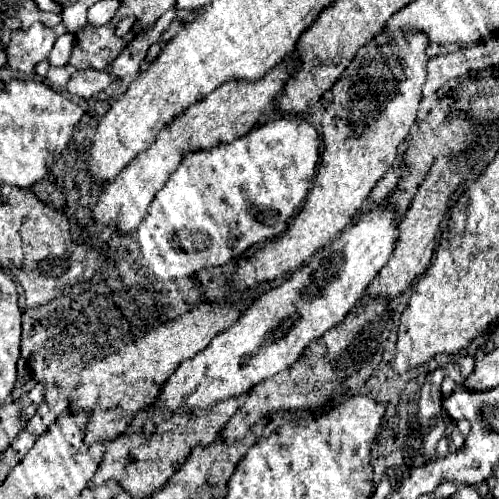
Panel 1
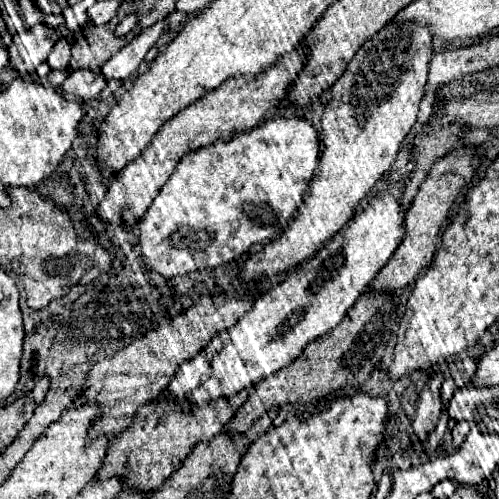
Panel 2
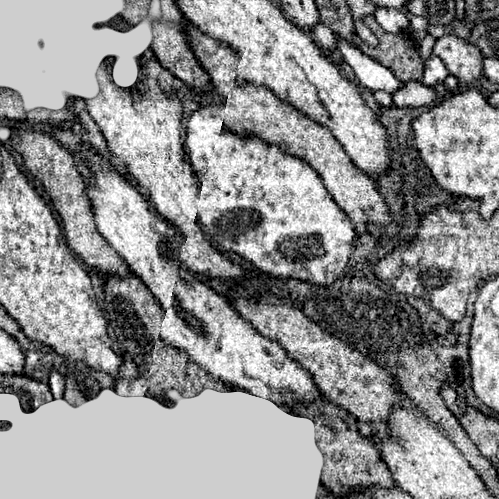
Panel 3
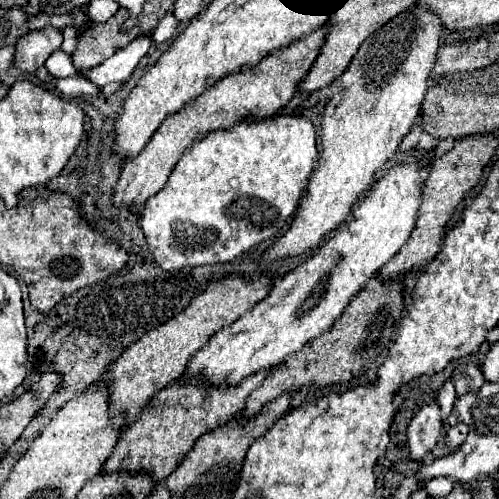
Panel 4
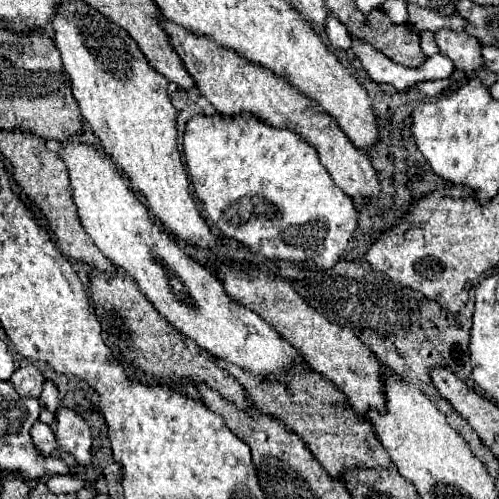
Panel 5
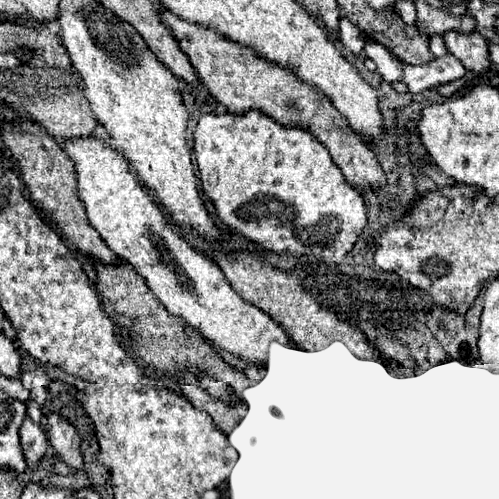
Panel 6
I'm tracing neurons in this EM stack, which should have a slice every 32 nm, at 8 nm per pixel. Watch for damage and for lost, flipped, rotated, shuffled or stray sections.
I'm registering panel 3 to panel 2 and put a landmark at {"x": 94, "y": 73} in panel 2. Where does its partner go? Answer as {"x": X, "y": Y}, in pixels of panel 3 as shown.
{"x": 400, "y": 83}

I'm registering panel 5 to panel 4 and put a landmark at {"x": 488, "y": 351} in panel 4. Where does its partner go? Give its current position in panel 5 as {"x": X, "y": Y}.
{"x": 10, "y": 351}

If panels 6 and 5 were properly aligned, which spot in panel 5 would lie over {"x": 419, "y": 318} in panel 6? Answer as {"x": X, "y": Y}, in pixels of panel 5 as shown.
{"x": 408, "y": 318}

